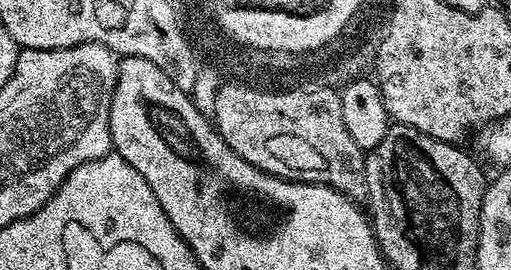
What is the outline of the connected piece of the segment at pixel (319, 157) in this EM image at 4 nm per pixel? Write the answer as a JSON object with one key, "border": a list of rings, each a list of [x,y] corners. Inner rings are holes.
{"border":[[[329,86],[309,88],[298,95],[263,96],[256,92],[246,92],[244,88],[225,88],[211,120],[217,132],[251,166],[263,170],[281,180],[296,180],[298,184],[327,184],[336,192],[342,192],[354,202],[361,202],[369,195],[365,177],[365,152],[347,134],[343,126],[343,106],[340,91]]]}

